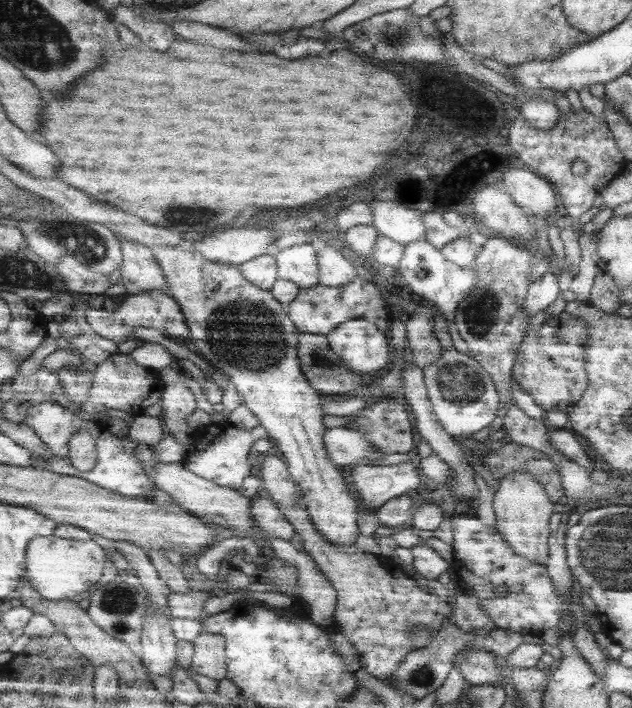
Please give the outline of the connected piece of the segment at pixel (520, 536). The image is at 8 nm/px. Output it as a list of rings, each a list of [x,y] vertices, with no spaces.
[[[528,471],[507,474],[499,480],[498,488],[495,489],[493,498],[494,513],[496,513],[495,530],[500,532],[508,540],[510,547],[516,554],[522,556],[522,559],[530,560],[530,563],[540,563],[546,565],[548,563],[548,540],[551,536],[549,528],[549,520],[558,509],[556,504],[550,500],[549,494],[544,490],[538,479],[533,478]]]

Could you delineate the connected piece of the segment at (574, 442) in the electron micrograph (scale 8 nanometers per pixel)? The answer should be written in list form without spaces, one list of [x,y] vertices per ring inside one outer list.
[[[555,429],[548,431],[549,444],[568,460],[593,471],[597,466],[594,460],[588,457],[584,446],[580,444],[580,437],[569,429]]]

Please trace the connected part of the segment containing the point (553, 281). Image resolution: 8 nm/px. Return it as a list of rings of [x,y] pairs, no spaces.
[[[549,270],[538,277],[533,282],[533,286],[528,288],[524,307],[529,316],[534,316],[540,310],[545,310],[558,298],[558,294],[560,294],[558,276],[559,274],[554,270]]]

